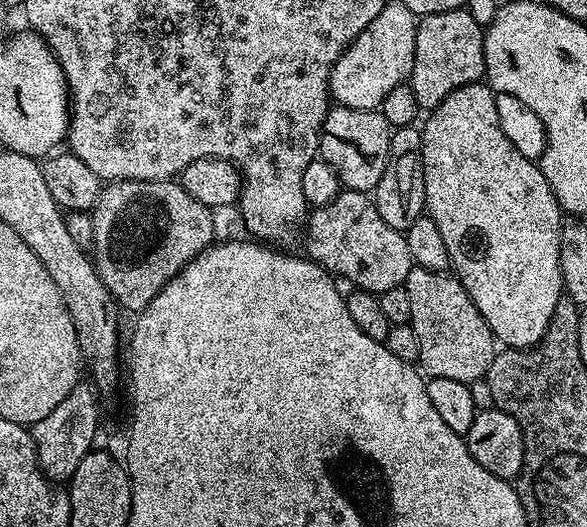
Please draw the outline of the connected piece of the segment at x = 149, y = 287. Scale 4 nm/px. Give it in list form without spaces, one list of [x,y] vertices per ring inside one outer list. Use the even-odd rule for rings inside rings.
[[[130,180],[129,182],[113,181],[99,191],[99,198],[96,199],[95,205],[92,206],[90,213],[92,216],[92,249],[90,254],[96,263],[96,271],[102,280],[102,284],[106,284],[106,288],[112,293],[112,298],[121,311],[133,310],[133,312],[139,312],[145,310],[150,304],[150,300],[154,300],[154,296],[158,296],[158,292],[161,288],[163,288],[175,274],[179,274],[192,259],[197,258],[203,250],[207,250],[214,242],[212,233],[215,232],[216,226],[212,223],[213,211],[198,200],[194,200],[194,196],[190,196],[190,192],[186,192],[183,185],[176,180],[165,180],[162,182],[143,182],[142,180]]]

